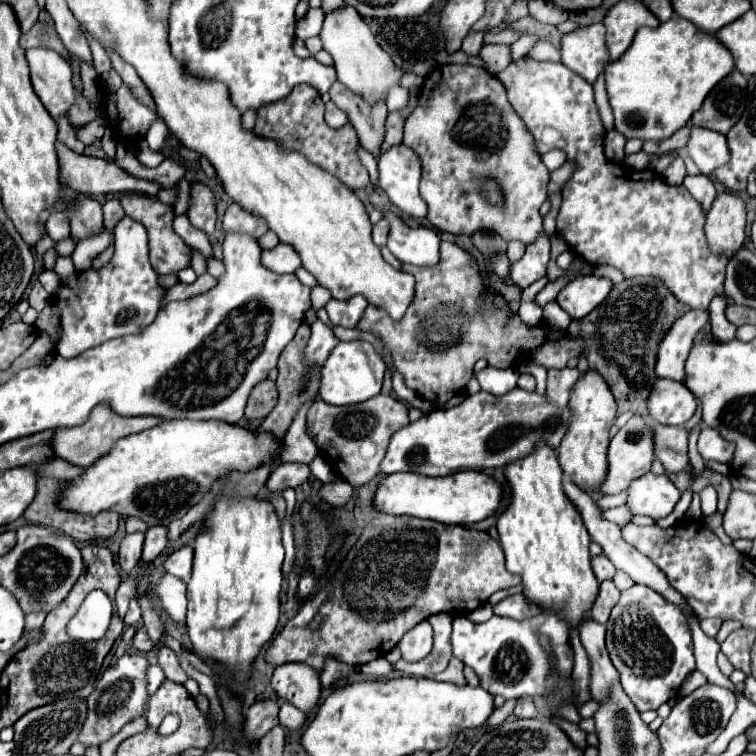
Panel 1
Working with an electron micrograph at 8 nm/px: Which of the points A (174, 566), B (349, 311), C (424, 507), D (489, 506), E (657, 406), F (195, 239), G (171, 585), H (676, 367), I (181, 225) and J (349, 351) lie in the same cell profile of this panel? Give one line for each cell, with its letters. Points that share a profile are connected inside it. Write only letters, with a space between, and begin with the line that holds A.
A
B
C D
E
F I
G
H
J

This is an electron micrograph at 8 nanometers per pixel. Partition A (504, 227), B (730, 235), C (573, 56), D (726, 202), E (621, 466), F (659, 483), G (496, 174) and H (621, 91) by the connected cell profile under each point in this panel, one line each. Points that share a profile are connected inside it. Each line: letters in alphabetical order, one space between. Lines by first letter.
A G
B D
C
E
F
H

